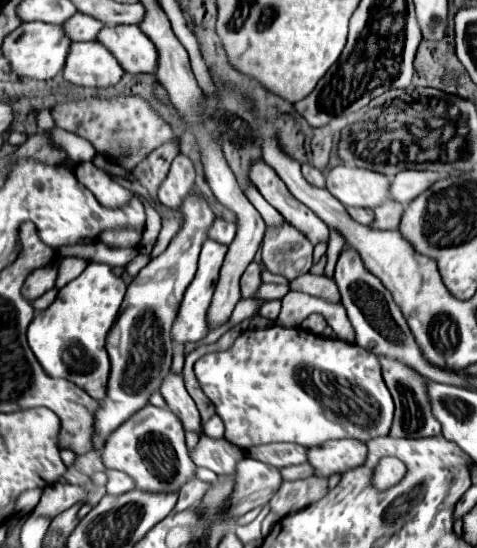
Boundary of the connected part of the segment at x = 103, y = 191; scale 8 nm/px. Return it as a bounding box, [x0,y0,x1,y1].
[75,162,127,208]

